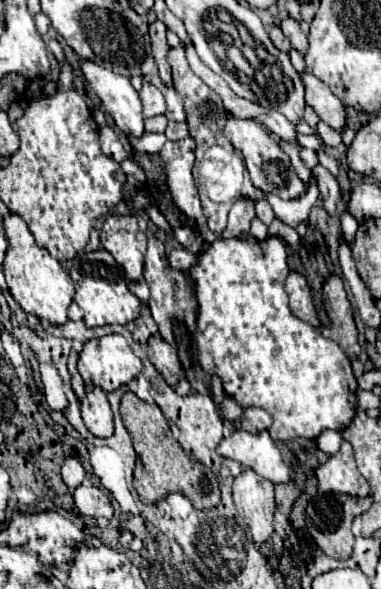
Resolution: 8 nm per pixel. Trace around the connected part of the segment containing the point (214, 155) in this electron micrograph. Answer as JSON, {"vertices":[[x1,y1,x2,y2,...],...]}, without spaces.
{"vertices":[[212,146,212,150,208,150,208,158,198,158,194,170,196,170,198,188,204,186,204,190,200,192,200,198,202,198,204,214,208,216,208,226,210,226,212,232,220,234,226,228,228,210,242,196,244,198,252,198,252,200,262,200,264,198,264,192,256,190,250,184,250,180,246,176,248,172,246,172,246,166,244,166,244,158,236,150,220,150,220,146]]}

